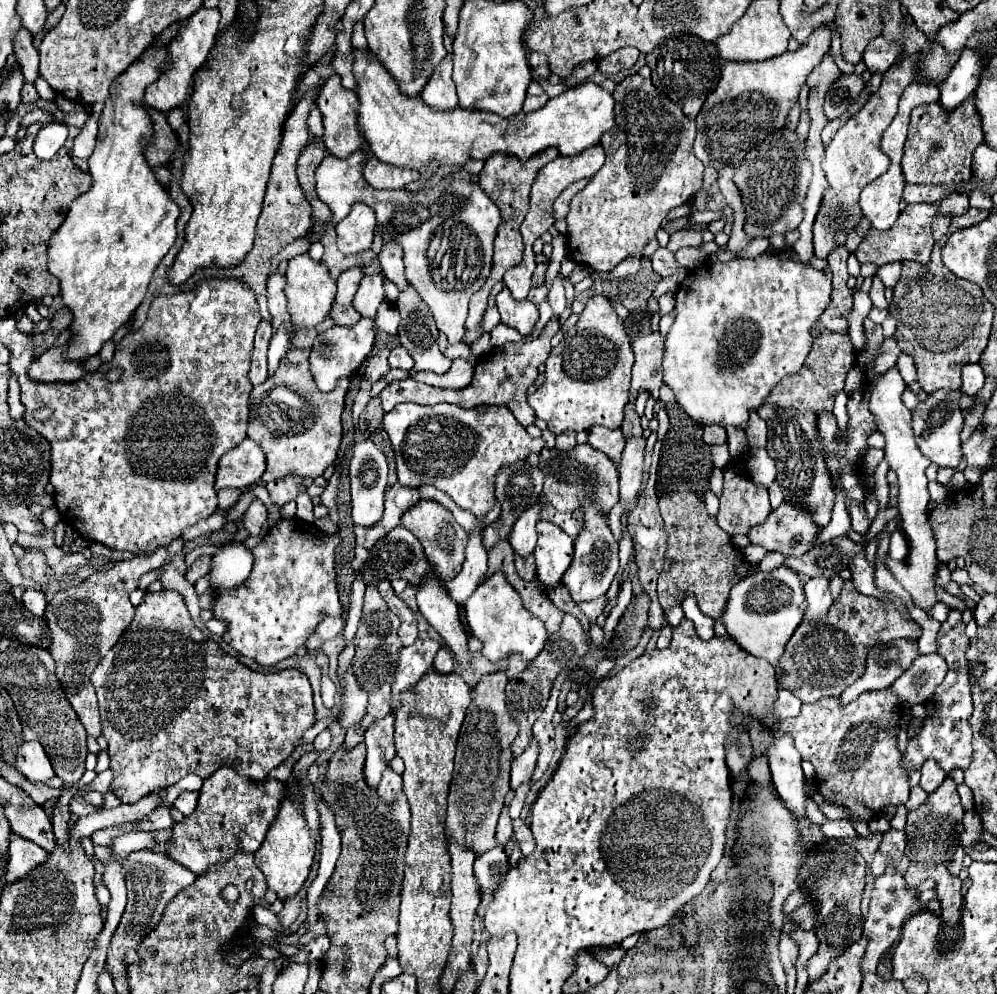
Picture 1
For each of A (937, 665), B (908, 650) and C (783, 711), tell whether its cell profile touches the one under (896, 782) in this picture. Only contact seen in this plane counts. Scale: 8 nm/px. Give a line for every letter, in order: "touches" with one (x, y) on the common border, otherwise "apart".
A: touches (898, 698)
B: touches (861, 694)
C: touches (792, 716)

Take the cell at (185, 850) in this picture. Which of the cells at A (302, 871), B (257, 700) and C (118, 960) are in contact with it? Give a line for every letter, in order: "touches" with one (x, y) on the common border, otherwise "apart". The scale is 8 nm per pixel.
A: touches (270, 825)
B: touches (237, 772)
C: touches (182, 864)

